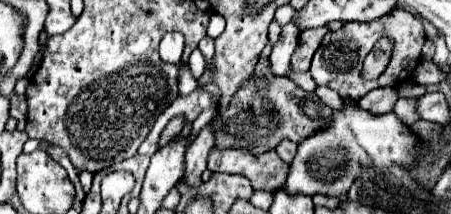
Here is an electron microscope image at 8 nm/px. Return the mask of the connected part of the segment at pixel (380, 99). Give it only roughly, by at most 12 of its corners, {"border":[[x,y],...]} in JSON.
{"border":[[398,88],[370,90],[358,104],[386,114],[398,100]]}

